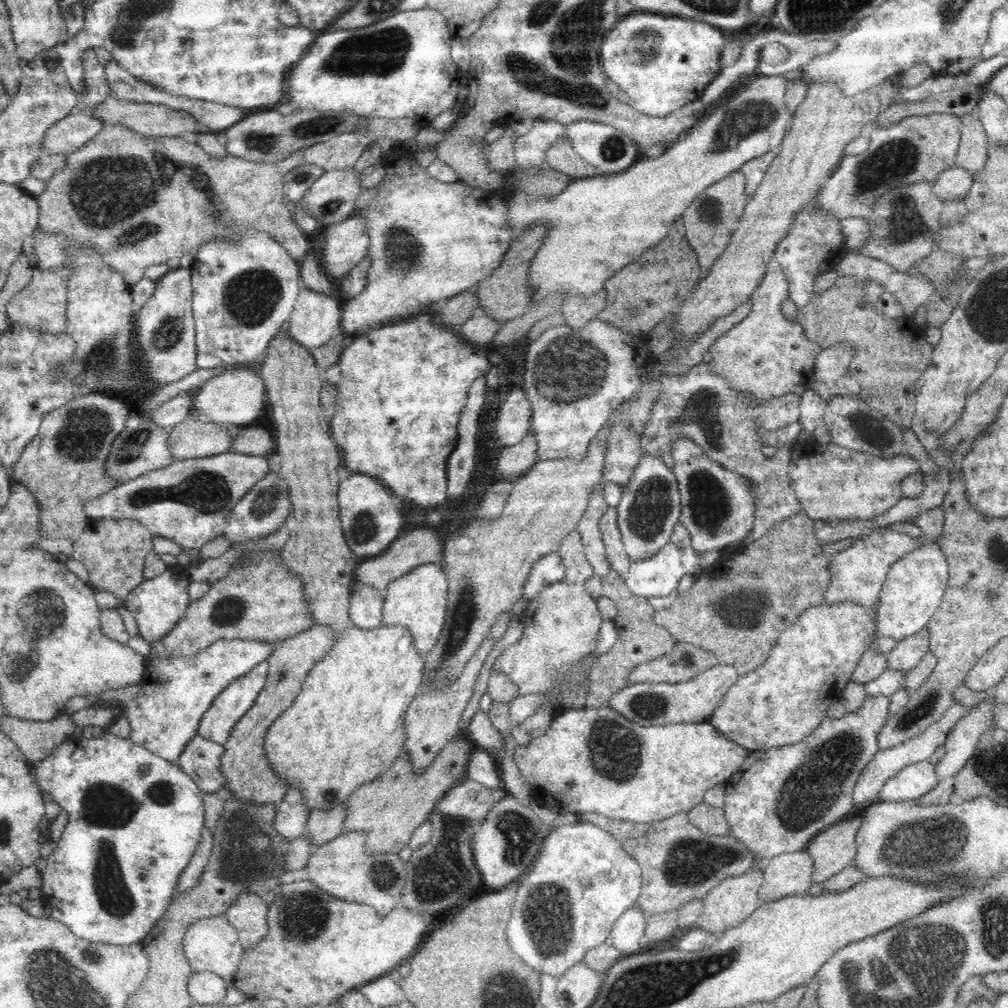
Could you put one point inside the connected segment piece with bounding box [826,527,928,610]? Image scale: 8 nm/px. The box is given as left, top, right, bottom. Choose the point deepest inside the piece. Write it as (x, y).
(858, 574)

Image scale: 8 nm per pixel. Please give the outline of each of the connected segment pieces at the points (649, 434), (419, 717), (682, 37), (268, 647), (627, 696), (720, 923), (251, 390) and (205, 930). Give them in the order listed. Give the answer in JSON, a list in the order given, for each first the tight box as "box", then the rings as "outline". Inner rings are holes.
[{"box":[641,360,803,546],"outline":[[[706,360],[693,366],[687,373],[662,374],[654,379],[660,381],[662,394],[652,406],[652,418],[641,436],[641,454],[657,456],[673,470],[672,444],[680,438],[689,438],[703,449],[710,460],[748,479],[754,485],[755,519],[750,534],[745,537],[741,546],[760,540],[772,526],[803,512],[800,499],[796,497],[796,491],[792,489],[791,478],[788,476],[788,466],[793,458],[778,458],[778,462],[774,462],[772,457],[764,454],[760,441],[764,432],[772,432],[799,420],[801,395],[789,392],[763,403],[752,401],[742,391],[732,389],[730,383],[724,381],[724,377],[716,375],[714,369],[708,367]],[[694,416],[696,422],[692,420]],[[782,460],[784,474],[777,475],[776,470],[780,470]]]},{"box":[402,635,495,775],"outline":[[[489,635],[484,644],[478,648],[478,652],[466,662],[462,674],[456,678],[456,681],[448,688],[440,688],[440,692],[432,692],[432,694],[420,694],[408,708],[406,716],[404,716],[405,740],[402,754],[406,753],[410,757],[413,771],[420,775],[436,756],[447,746],[457,735],[460,734],[458,723],[462,717],[466,705],[470,701],[474,686],[478,680],[480,670],[484,660],[488,658],[490,651],[494,648],[495,642],[492,641],[492,636]]]},{"box":[601,14,724,116],"outline":[[[629,14],[605,35],[601,46],[601,68],[607,78],[628,93],[628,103],[638,112],[648,116],[668,116],[688,102],[701,100],[704,90],[721,70],[723,48],[724,34],[708,23],[679,16],[668,18],[662,14]],[[642,30],[654,30],[662,38],[658,58],[648,66],[634,66],[634,72],[630,74],[622,74],[622,66],[620,62],[614,62],[614,58],[622,54],[632,36]]]},{"box":[123,638,278,764],"outline":[[[222,638],[192,658],[152,658],[152,662],[145,664],[139,684],[146,690],[128,701],[123,713],[130,723],[131,742],[177,764],[190,739],[197,735],[199,723],[214,700],[232,681],[248,674],[260,662],[267,661],[276,644],[278,642],[266,644],[257,640]]]},{"box":[607,663,738,726],"outline":[[[718,663],[689,682],[680,683],[650,683],[638,682],[623,688],[614,694],[607,706],[624,718],[641,726],[667,726],[681,723],[704,723],[709,721],[712,714],[724,701],[728,690],[736,684],[738,674],[732,665]]]},{"box":[697,868,764,934],"outline":[[[762,868],[750,869],[744,874],[740,874],[740,876],[726,877],[718,886],[714,886],[704,896],[705,908],[702,916],[700,916],[700,920],[697,922],[699,928],[710,934],[719,934],[744,922],[761,905],[759,890],[764,880],[763,876]]]},{"box":[192,368,266,427],"outline":[[[232,368],[222,372],[220,376],[210,378],[198,388],[193,398],[192,410],[201,415],[202,419],[207,419],[214,424],[249,427],[251,422],[257,422],[260,410],[264,408],[264,396],[266,396],[266,387],[260,369]]]},{"box":[183,914,245,985],"outline":[[[224,914],[201,918],[193,922],[184,935],[183,949],[194,972],[204,972],[204,970],[216,972],[226,980],[228,985],[230,985],[245,951],[240,943],[238,931],[228,922]]]}]

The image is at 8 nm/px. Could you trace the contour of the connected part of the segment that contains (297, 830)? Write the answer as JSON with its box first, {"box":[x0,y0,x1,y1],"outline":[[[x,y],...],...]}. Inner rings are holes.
{"box":[273,786,311,842],"outline":[[[290,786],[284,798],[277,803],[273,829],[288,842],[303,836],[310,812],[311,808],[308,808],[300,790]]]}

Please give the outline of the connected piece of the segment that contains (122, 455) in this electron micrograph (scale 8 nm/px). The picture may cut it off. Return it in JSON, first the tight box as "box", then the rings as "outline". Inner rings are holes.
{"box":[105,413,174,483],"outline":[[[135,413],[130,414],[125,429],[114,439],[108,458],[105,462],[105,473],[116,483],[135,480],[151,470],[164,468],[174,462],[167,440],[172,426],[162,428],[154,424],[150,418],[143,418]]]}

